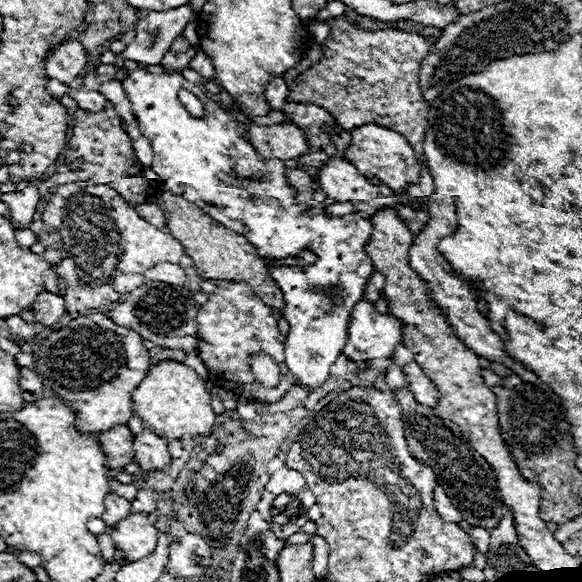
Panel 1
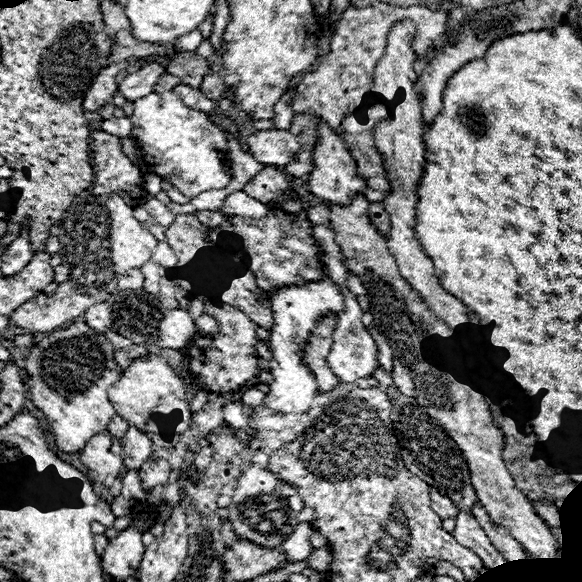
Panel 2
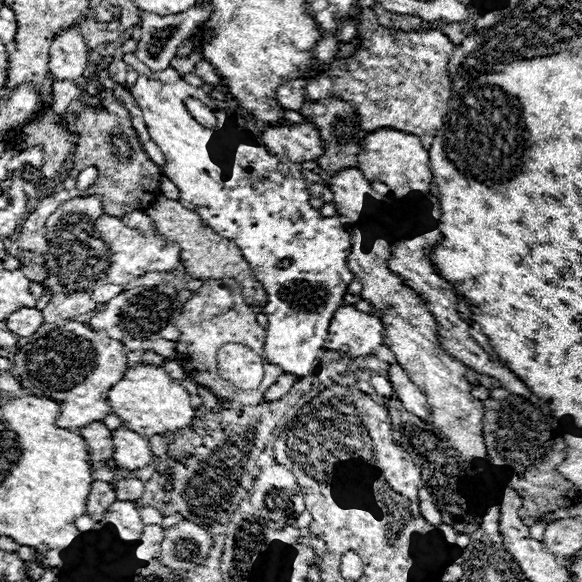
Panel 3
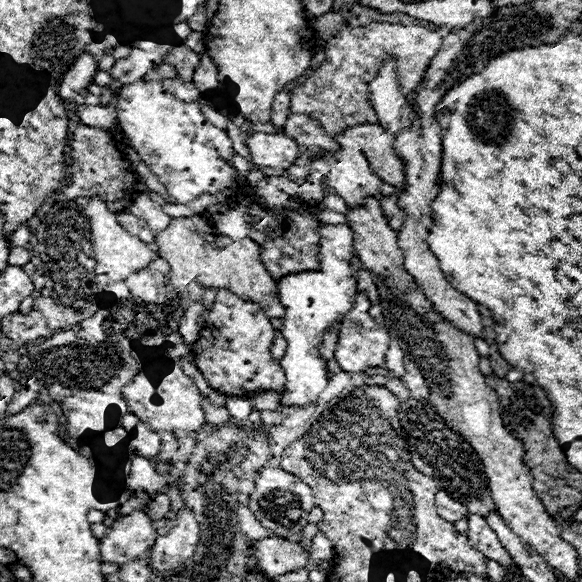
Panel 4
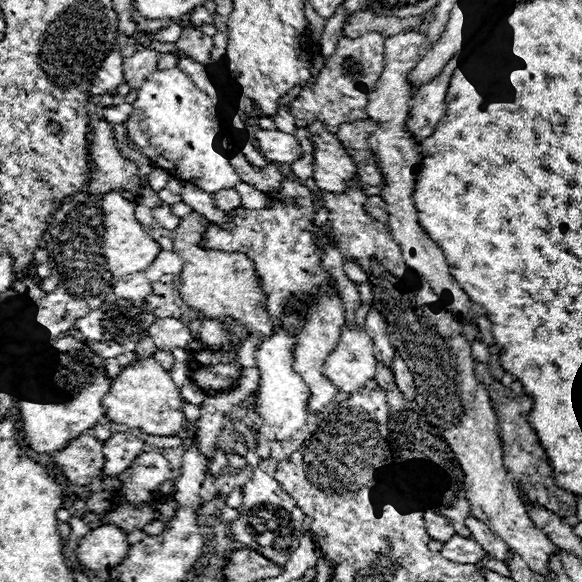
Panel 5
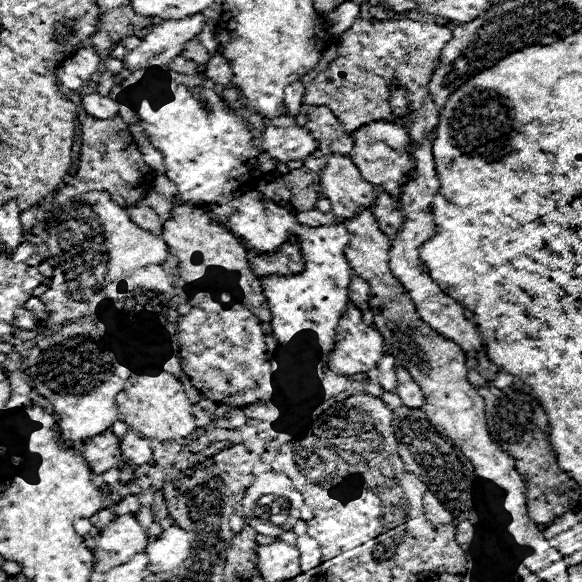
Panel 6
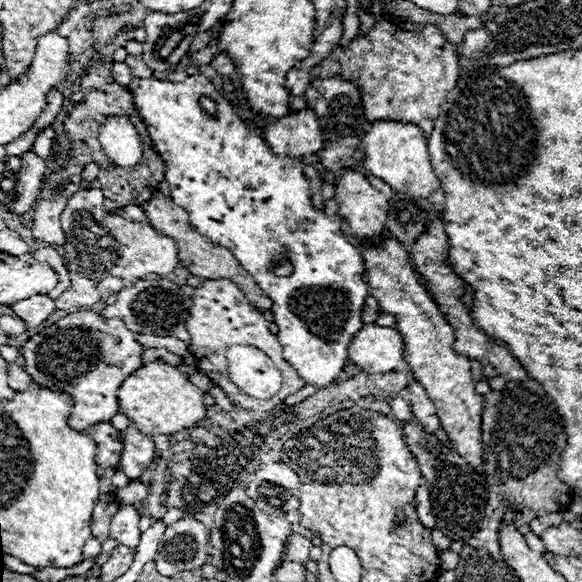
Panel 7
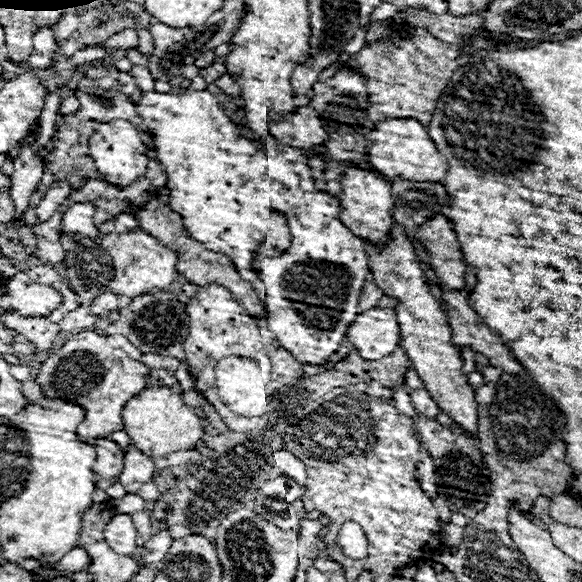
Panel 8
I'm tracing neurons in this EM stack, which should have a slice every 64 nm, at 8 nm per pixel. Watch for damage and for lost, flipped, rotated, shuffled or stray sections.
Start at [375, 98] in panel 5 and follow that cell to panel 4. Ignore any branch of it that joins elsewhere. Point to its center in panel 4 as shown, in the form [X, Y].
[421, 146]

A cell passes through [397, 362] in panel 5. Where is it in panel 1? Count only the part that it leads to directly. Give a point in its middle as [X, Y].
[427, 394]

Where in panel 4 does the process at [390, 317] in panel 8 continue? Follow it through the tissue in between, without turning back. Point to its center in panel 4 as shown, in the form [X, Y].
[363, 344]

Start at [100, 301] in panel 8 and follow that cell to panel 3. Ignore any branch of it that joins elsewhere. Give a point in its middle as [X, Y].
[103, 294]

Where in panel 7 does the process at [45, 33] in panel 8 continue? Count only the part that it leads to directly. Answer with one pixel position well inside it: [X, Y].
[14, 111]

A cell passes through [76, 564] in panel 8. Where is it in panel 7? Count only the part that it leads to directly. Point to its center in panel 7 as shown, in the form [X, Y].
[92, 549]

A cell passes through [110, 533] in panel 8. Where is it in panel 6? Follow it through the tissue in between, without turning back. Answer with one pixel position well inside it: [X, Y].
[115, 545]

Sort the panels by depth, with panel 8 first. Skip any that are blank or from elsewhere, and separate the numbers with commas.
8, 7, 3, 1, 6, 4, 2, 5

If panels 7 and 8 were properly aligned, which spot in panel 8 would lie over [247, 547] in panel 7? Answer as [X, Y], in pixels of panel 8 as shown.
[255, 567]

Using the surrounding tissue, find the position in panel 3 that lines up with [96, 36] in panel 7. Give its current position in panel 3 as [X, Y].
[101, 28]

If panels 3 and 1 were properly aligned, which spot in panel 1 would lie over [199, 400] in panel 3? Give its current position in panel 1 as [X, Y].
[222, 404]

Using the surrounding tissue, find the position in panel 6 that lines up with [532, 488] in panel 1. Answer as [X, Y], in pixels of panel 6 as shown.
[517, 487]

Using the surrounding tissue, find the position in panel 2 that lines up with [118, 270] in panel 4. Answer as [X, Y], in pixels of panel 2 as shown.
[131, 261]

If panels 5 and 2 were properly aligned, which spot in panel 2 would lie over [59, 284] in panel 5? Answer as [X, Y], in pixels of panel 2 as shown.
[69, 276]

